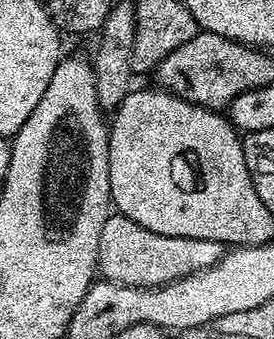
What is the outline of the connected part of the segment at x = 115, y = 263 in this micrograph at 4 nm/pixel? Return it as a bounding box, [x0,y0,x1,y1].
[97,215,224,289]

